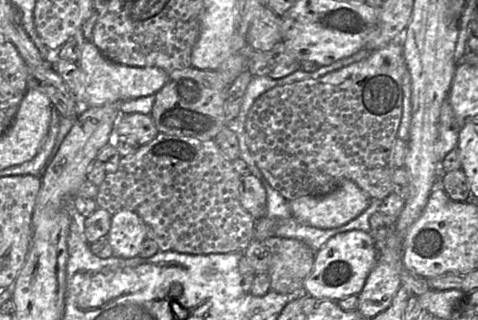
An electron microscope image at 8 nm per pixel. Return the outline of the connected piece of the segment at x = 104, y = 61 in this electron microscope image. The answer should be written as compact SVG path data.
M85 41L79 60L84 73L83 107L121 103L126 100L155 95L167 82L169 74L158 67L132 67L115 63L106 58L93 41Z

